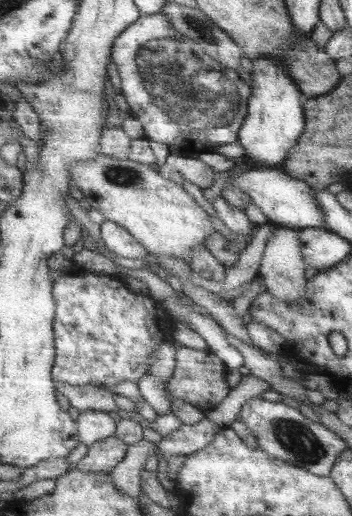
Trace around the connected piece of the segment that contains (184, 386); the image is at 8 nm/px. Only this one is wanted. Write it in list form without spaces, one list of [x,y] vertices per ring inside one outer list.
[[[179,346],[177,351],[177,366],[174,378],[169,381],[169,392],[175,397],[194,404],[201,410],[208,411],[217,408],[231,392],[227,380],[228,366],[223,363],[220,356],[210,350],[195,350],[187,346]]]

